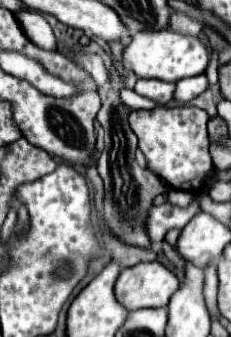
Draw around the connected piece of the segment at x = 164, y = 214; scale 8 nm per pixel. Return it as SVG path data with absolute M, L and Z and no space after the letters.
M199 195L195 197L195 203L191 207L187 207L187 209L173 207L169 203L153 205L149 209L149 217L145 221L145 229L147 229L147 235L149 235L151 243L161 243L171 229L183 229L183 225L197 211L199 211Z

